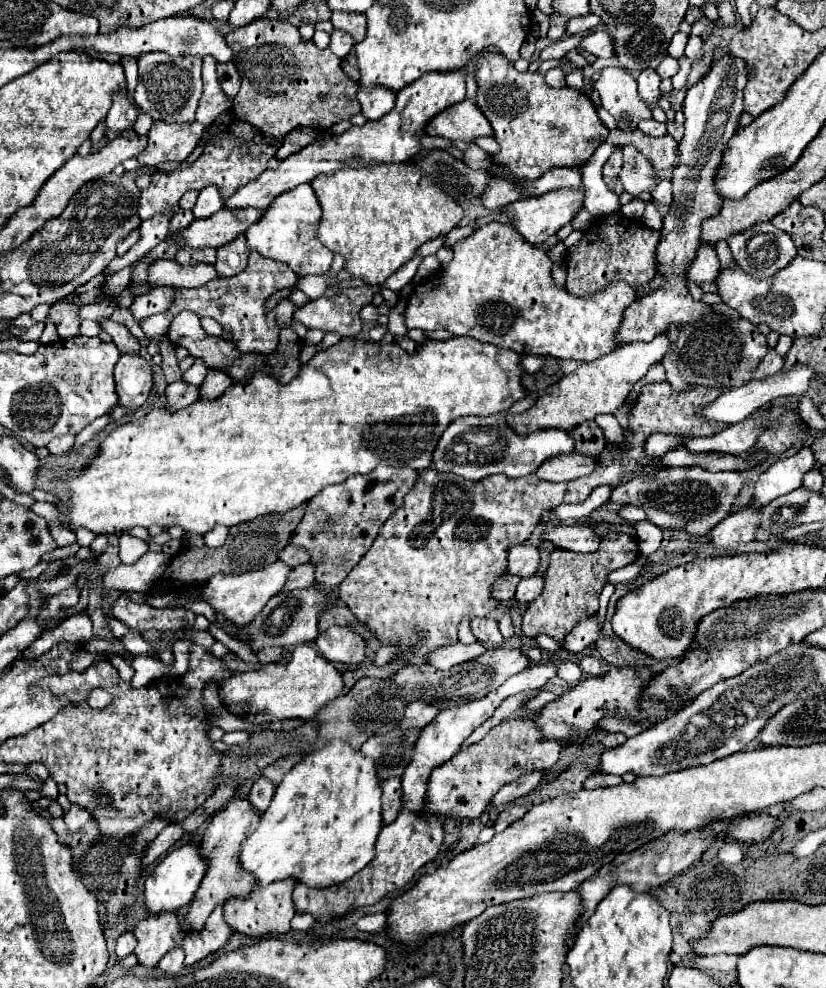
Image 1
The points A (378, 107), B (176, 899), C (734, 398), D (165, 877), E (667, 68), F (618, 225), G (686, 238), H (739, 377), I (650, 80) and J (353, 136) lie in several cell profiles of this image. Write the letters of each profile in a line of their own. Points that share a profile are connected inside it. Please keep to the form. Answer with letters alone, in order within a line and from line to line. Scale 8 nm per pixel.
A
B D
C
E
F
G
H
I
J

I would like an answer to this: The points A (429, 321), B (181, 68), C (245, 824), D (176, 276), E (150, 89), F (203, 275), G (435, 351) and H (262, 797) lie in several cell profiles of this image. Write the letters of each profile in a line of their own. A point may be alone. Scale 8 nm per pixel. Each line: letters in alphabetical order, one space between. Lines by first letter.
A
B E
C
D F
G
H

